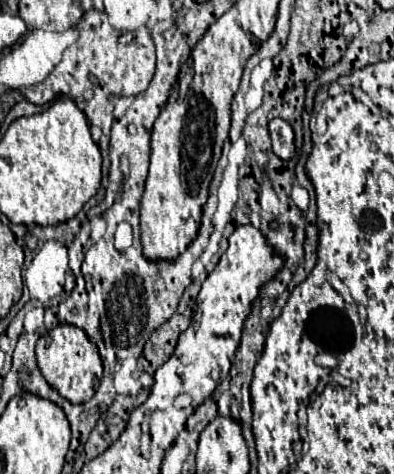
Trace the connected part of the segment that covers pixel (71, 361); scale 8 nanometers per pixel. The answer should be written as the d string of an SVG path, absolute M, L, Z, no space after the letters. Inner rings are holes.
M58 324L40 336L36 342L36 358L44 378L72 404L82 404L94 396L102 378L102 358L96 344L78 326Z

